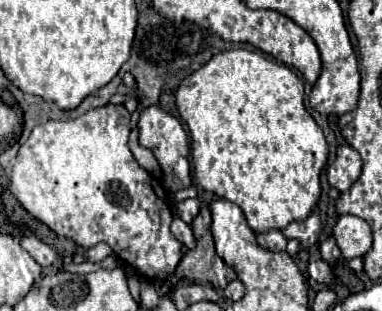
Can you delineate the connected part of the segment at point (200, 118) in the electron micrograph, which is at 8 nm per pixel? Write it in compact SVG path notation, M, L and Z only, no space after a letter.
M239 47L239 49L227 49L227 51L221 51L221 53L213 55L201 69L197 69L189 77L185 77L181 81L181 85L179 85L179 89L175 91L177 111L179 111L181 119L187 123L189 133L191 133L191 159L193 159L193 171L195 171L195 179L197 179L199 187L203 187L205 191L213 193L219 199L227 199L227 201L239 205L241 211L243 211L243 215L245 215L245 219L247 219L247 225L255 233L267 233L271 229L283 229L291 221L305 219L313 211L313 207L315 207L315 203L319 199L319 193L321 193L319 175L321 175L321 169L327 163L329 145L325 141L323 131L315 123L315 119L307 113L305 103L303 103L303 93L305 93L303 81L295 75L295 71L291 71L287 65L277 63L277 61L259 50L249 51L249 49L243 49L243 47Z

